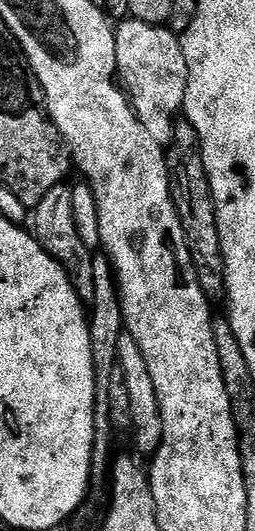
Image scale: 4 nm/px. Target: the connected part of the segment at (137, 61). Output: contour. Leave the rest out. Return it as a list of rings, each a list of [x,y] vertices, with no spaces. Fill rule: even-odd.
[[[129,17],[115,27],[116,32],[116,73],[119,85],[128,96],[133,112],[142,120],[142,128],[150,132],[153,140],[165,148],[172,145],[172,137],[178,119],[184,108],[184,97],[188,87],[188,69],[186,56],[180,47],[180,38],[164,26],[151,26],[142,20]]]

